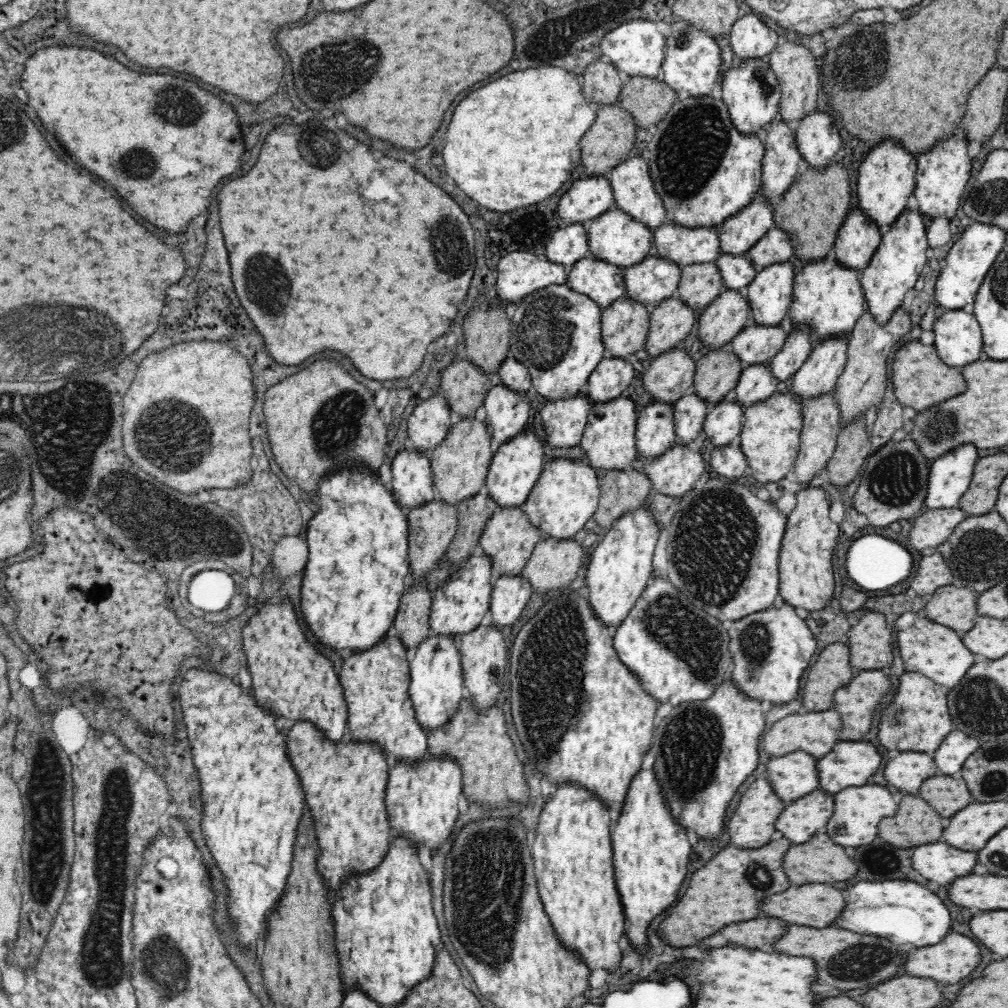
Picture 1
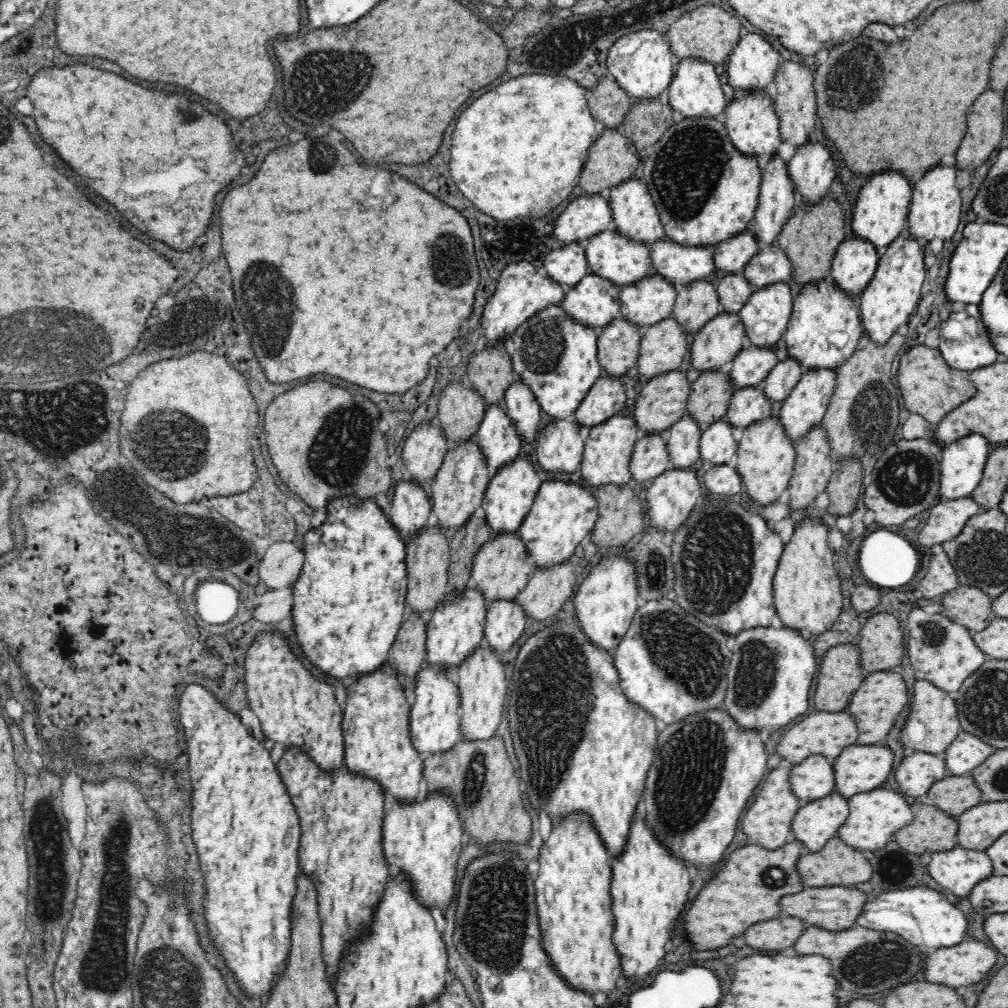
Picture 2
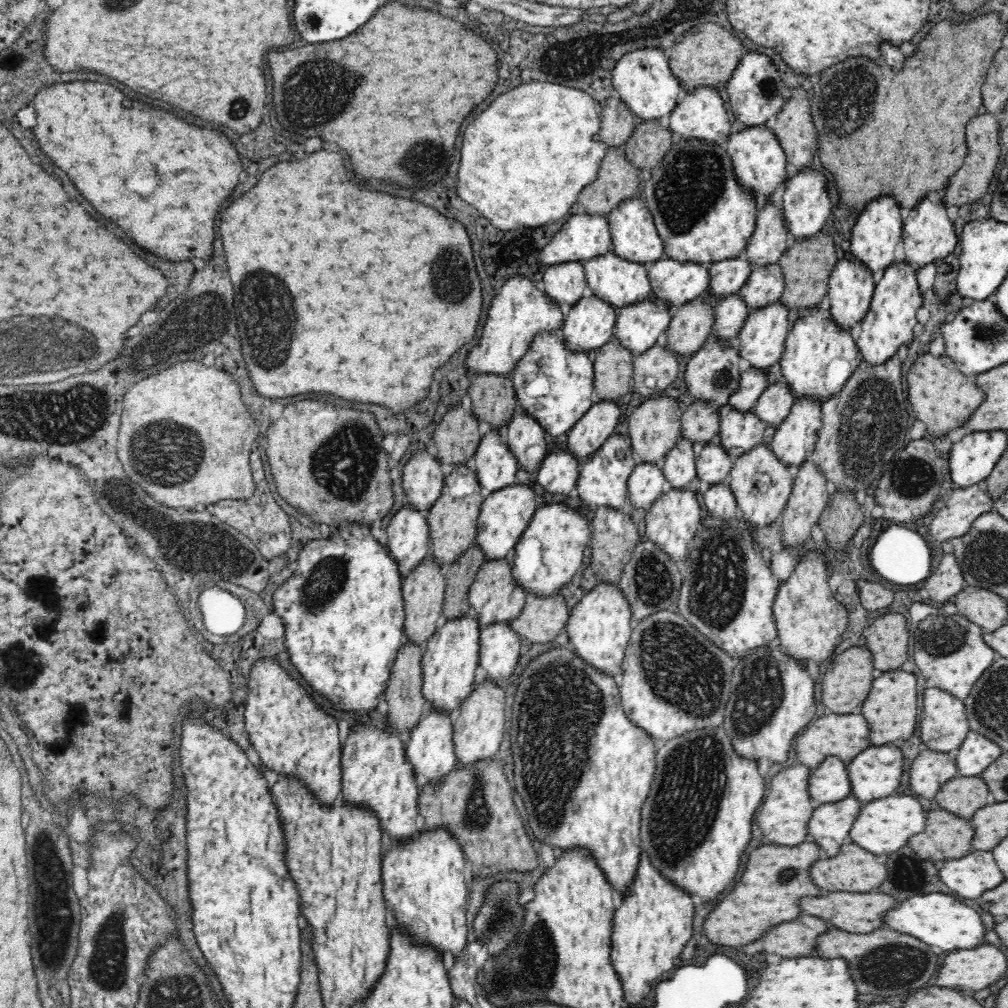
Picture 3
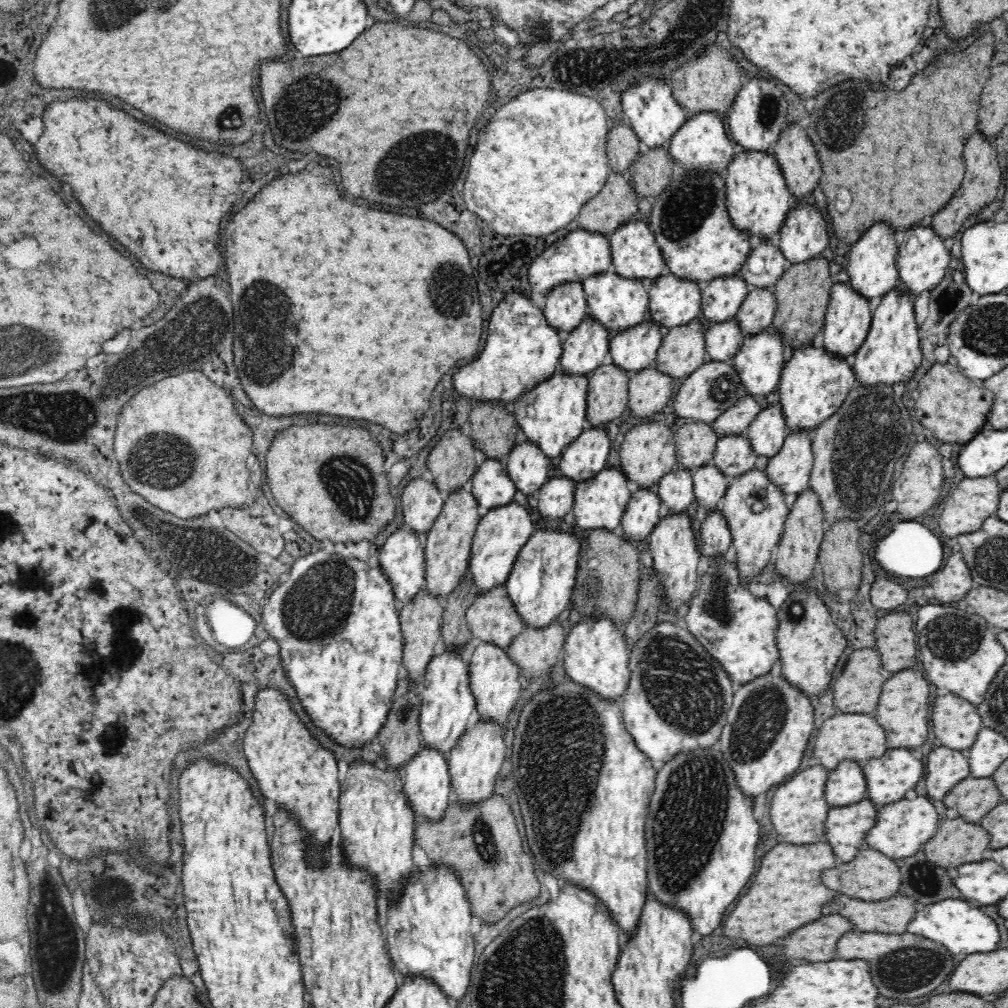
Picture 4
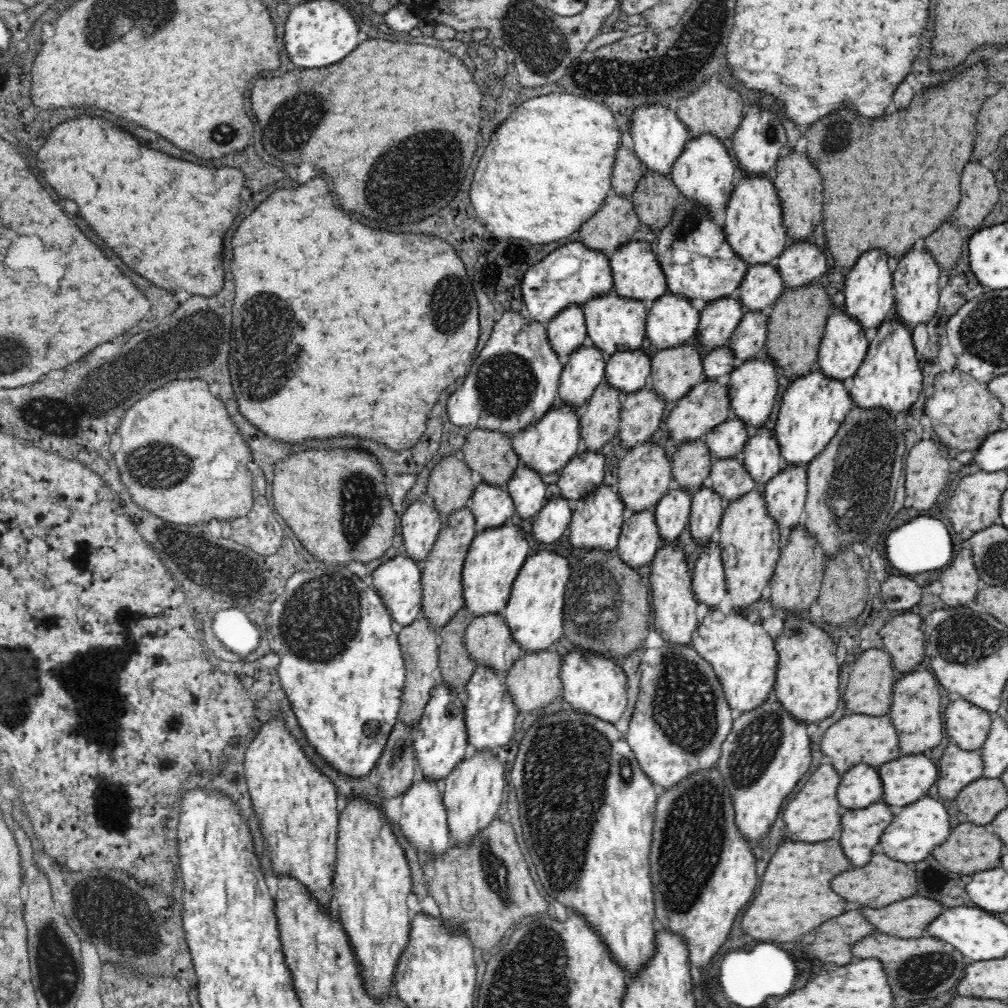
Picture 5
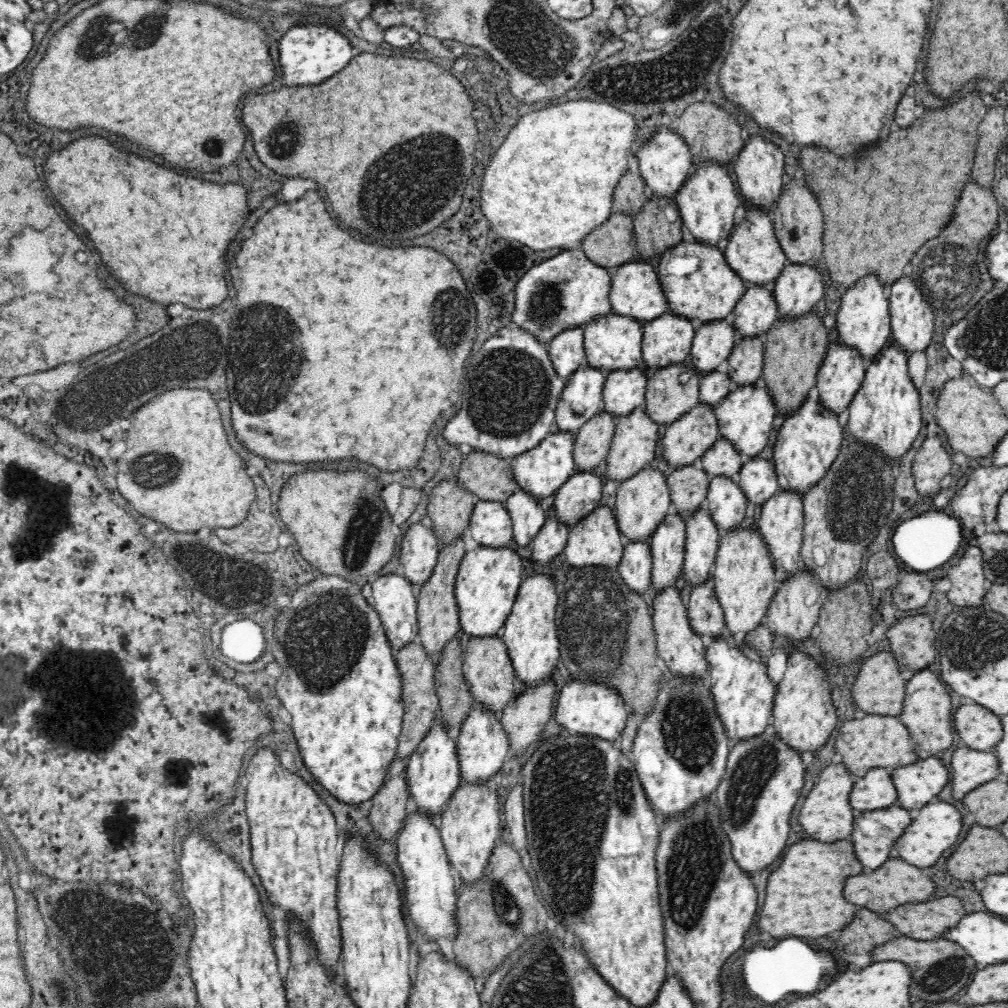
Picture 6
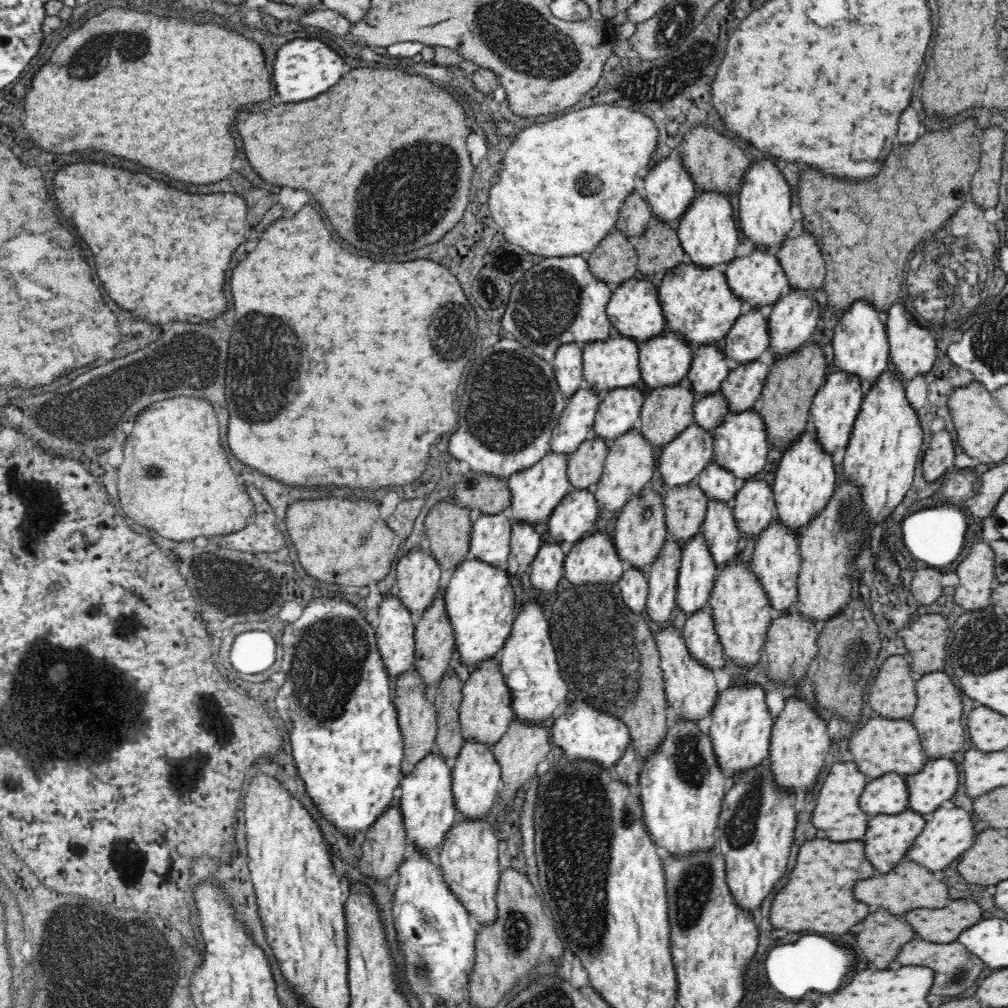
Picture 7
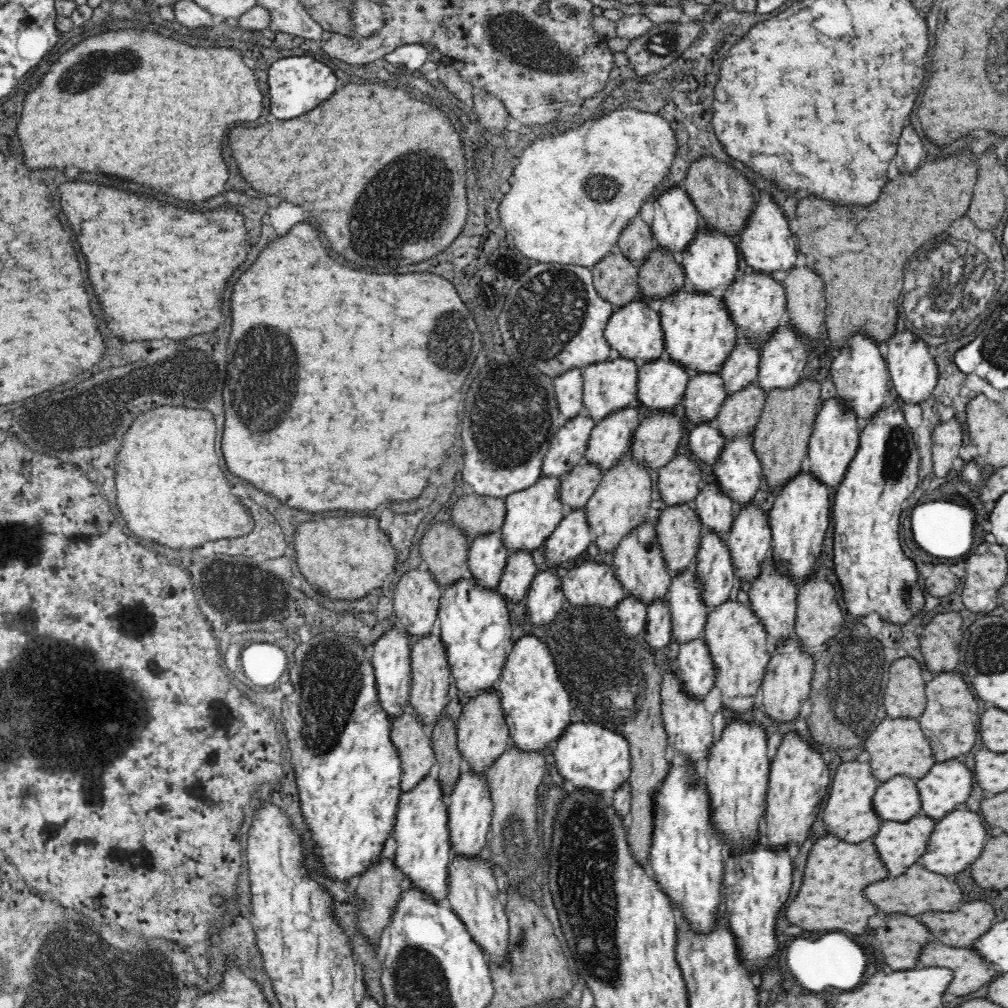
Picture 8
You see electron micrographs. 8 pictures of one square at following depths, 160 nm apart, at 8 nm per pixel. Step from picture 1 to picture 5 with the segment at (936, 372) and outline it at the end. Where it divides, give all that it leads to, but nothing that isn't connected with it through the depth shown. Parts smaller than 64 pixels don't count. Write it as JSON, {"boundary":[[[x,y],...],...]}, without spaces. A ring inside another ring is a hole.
{"boundary":[[[955,368],[952,374],[946,374],[946,372],[938,374],[934,387],[934,394],[926,400],[925,421],[930,423],[930,428],[940,437],[940,442],[948,448],[958,449],[960,452],[976,451],[984,443],[984,440],[987,440],[988,436],[1000,431],[1003,405],[988,391],[987,384],[980,384],[972,376]]]}

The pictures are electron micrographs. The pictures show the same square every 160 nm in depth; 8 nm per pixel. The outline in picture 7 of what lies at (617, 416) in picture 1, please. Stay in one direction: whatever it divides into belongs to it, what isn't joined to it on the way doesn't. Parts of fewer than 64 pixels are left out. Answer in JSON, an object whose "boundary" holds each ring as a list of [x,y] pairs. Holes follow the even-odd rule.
{"boundary":[[[592,531],[574,545],[567,547],[563,577],[574,586],[616,585],[626,565],[606,534]]]}

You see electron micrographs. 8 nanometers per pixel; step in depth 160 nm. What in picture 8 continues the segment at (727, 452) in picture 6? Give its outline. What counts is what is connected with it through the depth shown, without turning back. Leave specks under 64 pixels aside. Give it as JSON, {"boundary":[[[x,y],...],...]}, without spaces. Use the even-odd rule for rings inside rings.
{"boundary":[[[716,483],[706,484],[693,500],[692,506],[703,531],[718,533],[718,537],[724,541],[735,518],[732,499],[726,497]]]}

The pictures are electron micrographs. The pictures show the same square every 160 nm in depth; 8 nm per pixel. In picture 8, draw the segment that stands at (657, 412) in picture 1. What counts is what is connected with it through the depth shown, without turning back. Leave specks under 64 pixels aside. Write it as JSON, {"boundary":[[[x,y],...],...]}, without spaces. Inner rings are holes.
{"boundary":[[[625,597],[615,609],[616,621],[622,629],[622,635],[628,639],[628,641],[636,641],[638,634],[645,630],[648,607],[638,601],[638,599],[632,599],[632,597]]]}

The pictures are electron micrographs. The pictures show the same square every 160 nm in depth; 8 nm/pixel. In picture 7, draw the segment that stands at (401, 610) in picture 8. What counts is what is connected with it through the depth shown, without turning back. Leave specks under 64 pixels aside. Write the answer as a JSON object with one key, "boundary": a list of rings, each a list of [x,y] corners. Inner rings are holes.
{"boundary":[[[418,548],[401,558],[396,570],[396,598],[410,614],[426,612],[439,592],[442,568],[438,561]]]}

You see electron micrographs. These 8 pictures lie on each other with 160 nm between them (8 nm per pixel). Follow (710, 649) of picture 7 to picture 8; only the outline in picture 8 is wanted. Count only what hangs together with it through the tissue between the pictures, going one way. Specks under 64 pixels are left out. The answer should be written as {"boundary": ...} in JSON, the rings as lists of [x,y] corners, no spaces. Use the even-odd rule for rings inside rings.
{"boundary":[[[703,634],[699,639],[679,646],[678,681],[680,691],[688,701],[703,702],[712,689],[714,665],[704,645]]]}

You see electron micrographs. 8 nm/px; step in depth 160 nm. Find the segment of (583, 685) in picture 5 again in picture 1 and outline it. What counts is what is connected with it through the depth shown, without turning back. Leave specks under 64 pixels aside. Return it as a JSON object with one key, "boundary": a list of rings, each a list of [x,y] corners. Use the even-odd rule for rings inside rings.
{"boundary":[[[636,510],[612,523],[612,528],[598,547],[591,553],[586,569],[584,587],[588,605],[594,617],[608,628],[616,628],[627,619],[651,579],[652,560],[660,530],[654,523],[651,510]]]}

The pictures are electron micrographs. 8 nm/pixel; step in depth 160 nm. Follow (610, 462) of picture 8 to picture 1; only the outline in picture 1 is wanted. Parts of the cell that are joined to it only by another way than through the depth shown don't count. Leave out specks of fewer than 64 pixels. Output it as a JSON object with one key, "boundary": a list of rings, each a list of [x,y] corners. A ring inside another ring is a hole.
{"boundary":[[[650,254],[638,264],[623,270],[625,296],[652,311],[662,301],[676,295],[681,267],[664,257]]]}

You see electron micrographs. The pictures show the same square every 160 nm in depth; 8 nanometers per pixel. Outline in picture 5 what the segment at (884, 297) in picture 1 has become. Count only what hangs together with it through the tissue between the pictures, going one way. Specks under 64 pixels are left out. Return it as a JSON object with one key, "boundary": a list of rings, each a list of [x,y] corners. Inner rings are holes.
{"boundary":[[[898,319],[884,321],[869,345],[860,370],[852,380],[849,396],[854,408],[861,410],[884,410],[897,417],[902,413],[908,418],[911,407],[922,392],[922,366],[916,359],[912,335]]]}

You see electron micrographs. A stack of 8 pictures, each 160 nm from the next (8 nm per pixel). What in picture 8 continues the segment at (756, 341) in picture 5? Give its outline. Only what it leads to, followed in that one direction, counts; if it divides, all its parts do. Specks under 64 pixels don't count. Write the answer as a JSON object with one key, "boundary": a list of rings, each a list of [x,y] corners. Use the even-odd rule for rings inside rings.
{"boundary":[[[755,382],[754,386],[744,389],[744,392],[732,394],[727,398],[714,420],[714,425],[726,443],[753,436],[767,396]]]}

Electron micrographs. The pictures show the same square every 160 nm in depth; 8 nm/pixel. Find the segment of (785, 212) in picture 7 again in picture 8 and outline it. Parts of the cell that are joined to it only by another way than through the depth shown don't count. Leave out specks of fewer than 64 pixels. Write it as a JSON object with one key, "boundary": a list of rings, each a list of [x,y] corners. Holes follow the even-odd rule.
{"boundary":[[[756,193],[756,199],[757,205],[740,235],[740,252],[749,270],[781,279],[794,268],[796,262],[798,240],[795,230],[780,210],[780,206],[774,203],[770,194]]]}

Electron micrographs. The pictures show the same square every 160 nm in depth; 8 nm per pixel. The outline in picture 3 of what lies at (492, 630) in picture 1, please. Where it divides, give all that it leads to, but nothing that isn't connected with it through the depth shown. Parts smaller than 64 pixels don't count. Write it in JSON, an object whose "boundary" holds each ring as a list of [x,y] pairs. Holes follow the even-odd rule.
{"boundary":[[[483,681],[480,688],[474,689],[462,703],[461,709],[452,721],[452,743],[454,743],[457,768],[469,769],[480,761],[489,761],[498,756],[506,730],[506,718],[504,718],[506,694],[502,688],[492,684],[492,681]]]}

